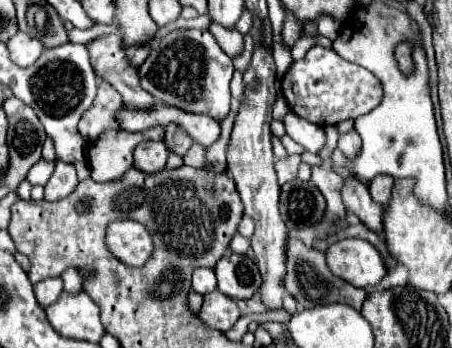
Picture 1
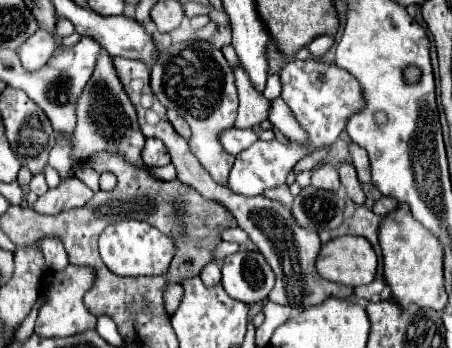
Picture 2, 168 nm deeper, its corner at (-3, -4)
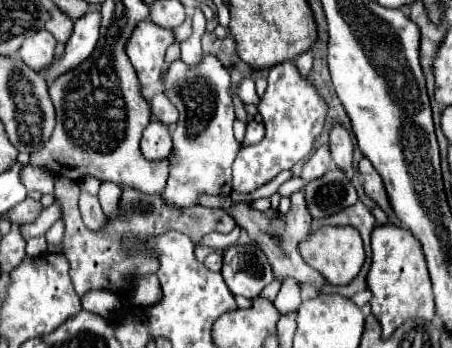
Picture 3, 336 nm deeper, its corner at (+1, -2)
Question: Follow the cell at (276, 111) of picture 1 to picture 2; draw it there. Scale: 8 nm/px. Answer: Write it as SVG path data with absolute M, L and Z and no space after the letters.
M235 68L235 86L239 94L239 116L235 120L235 126L259 128L259 124L269 118L271 102L263 94L251 92L251 82L243 68Z

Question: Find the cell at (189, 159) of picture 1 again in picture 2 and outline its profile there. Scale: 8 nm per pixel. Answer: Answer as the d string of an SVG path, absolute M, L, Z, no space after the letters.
M205 40L171 44L165 52L157 54L151 66L151 90L165 108L177 110L189 122L193 132L189 138L191 152L217 184L227 184L233 156L221 148L217 136L221 130L231 128L237 118L237 90L233 70L223 52Z

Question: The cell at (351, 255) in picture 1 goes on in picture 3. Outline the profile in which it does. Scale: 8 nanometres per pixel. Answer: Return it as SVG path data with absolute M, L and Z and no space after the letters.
M323 226L323 228L315 230L307 240L303 240L299 244L299 252L301 252L303 260L311 268L315 268L331 286L349 284L359 274L359 270L365 262L363 242L359 238L359 232L351 226Z

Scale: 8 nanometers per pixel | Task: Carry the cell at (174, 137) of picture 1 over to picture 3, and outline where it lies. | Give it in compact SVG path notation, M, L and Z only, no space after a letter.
M155 94L153 98L151 98L151 112L153 112L153 118L157 118L157 120L161 120L163 124L167 124L167 126L175 126L175 122L177 122L177 110L175 110L175 106L169 102L169 98L165 96L165 94Z

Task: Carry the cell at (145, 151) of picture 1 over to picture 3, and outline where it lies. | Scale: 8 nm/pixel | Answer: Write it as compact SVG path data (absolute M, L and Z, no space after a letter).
M151 120L149 126L143 130L141 138L141 152L149 160L167 158L171 152L171 132L163 122Z

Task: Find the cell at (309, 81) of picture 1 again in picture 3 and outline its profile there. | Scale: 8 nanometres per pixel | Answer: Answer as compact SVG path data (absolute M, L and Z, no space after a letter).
M283 62L269 70L269 86L257 104L257 110L265 122L267 134L259 146L245 146L239 150L233 164L233 190L249 194L275 178L279 172L289 170L299 160L305 160L311 152L311 144L323 130L327 106L315 92L309 80L301 78L293 62Z

